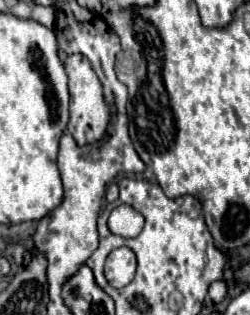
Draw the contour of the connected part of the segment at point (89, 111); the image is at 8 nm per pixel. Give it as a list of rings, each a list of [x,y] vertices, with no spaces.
[[[73,53],[65,59],[65,71],[69,75],[69,93],[71,93],[71,105],[69,105],[71,119],[69,119],[67,131],[75,137],[75,141],[79,141],[79,145],[99,141],[105,135],[105,129],[109,125],[109,107],[103,99],[101,83],[95,71],[91,69],[89,61],[81,53]]]

